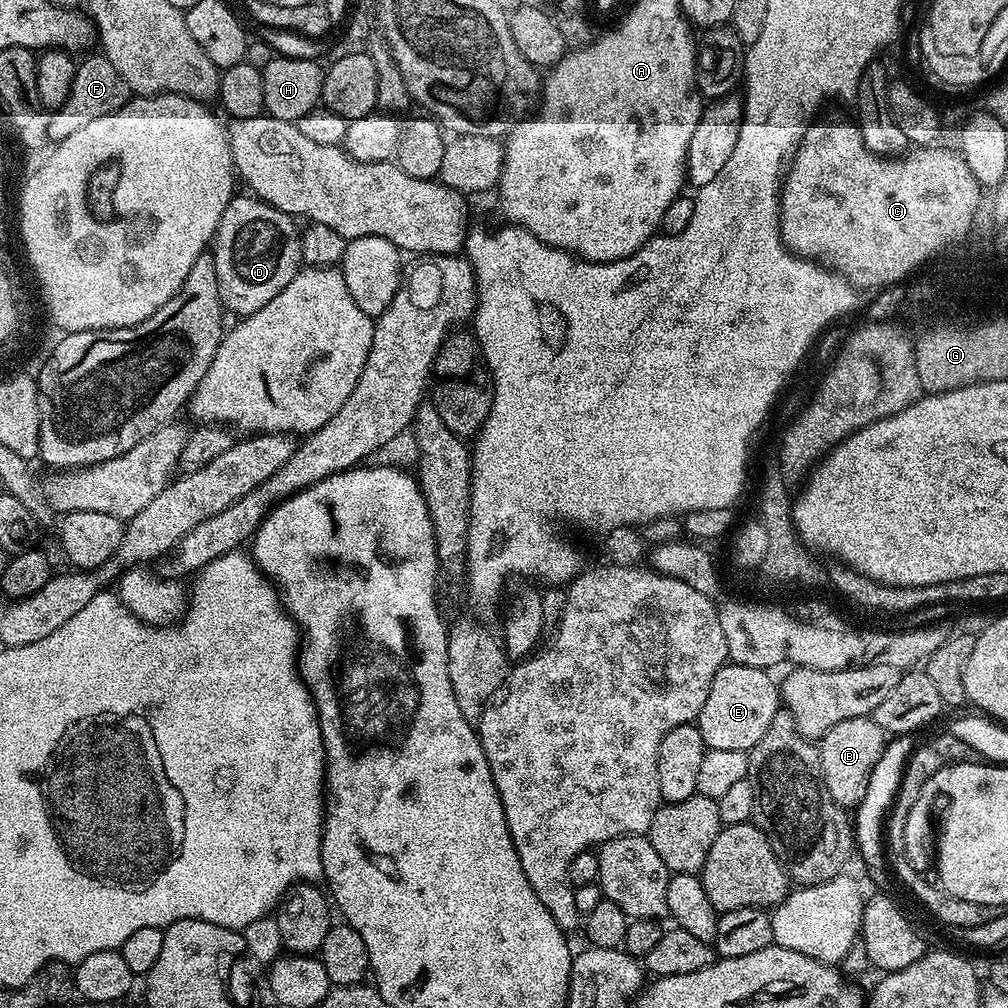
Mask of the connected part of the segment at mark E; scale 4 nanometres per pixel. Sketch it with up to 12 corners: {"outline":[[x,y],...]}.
{"outline":[[728,663],[696,725],[707,749],[751,751],[780,710],[765,669]]}

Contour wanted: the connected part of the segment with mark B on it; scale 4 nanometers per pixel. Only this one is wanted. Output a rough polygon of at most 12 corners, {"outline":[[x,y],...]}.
{"outline":[[872,716],[819,737],[820,773],[845,810],[862,802],[886,745]]}

